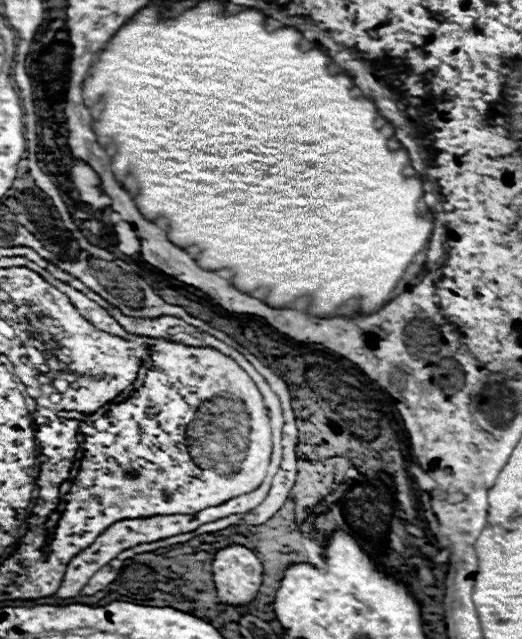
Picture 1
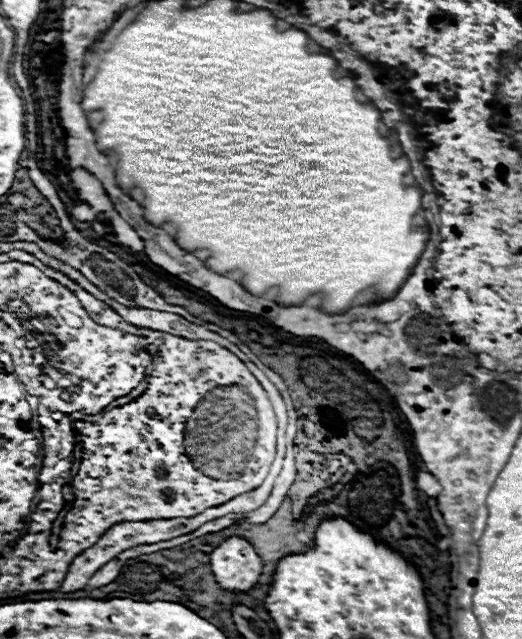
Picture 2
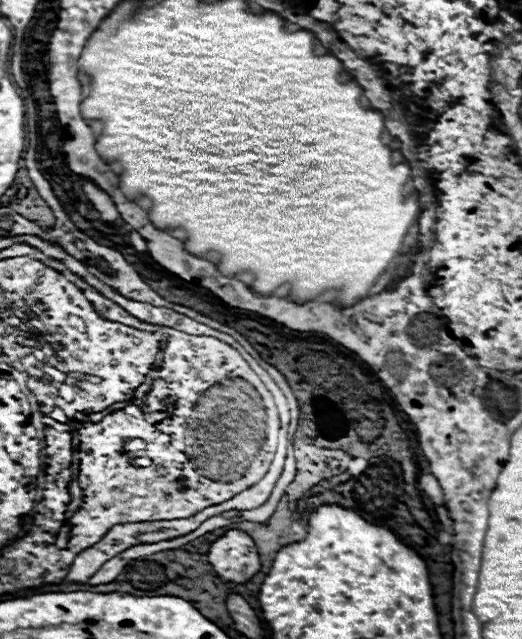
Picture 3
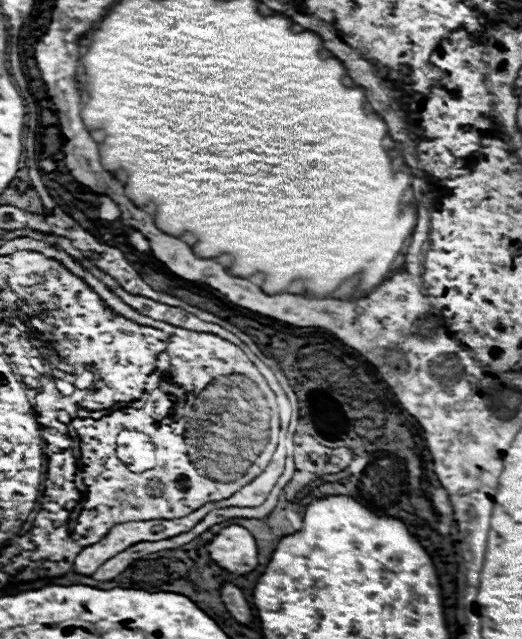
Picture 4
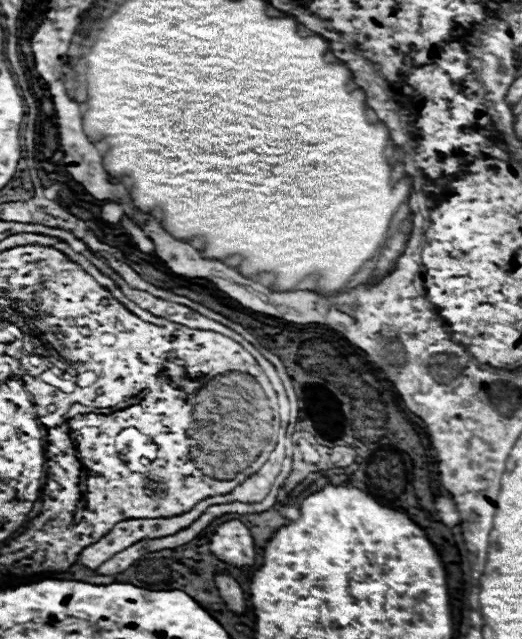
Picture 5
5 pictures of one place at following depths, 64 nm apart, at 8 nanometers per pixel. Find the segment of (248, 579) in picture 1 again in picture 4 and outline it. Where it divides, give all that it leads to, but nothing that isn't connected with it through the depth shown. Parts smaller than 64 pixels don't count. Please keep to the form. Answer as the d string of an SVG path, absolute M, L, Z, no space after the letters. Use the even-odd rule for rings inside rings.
M230 524L208 544L210 558L232 574L248 574L258 566L258 548L254 536L238 524Z

